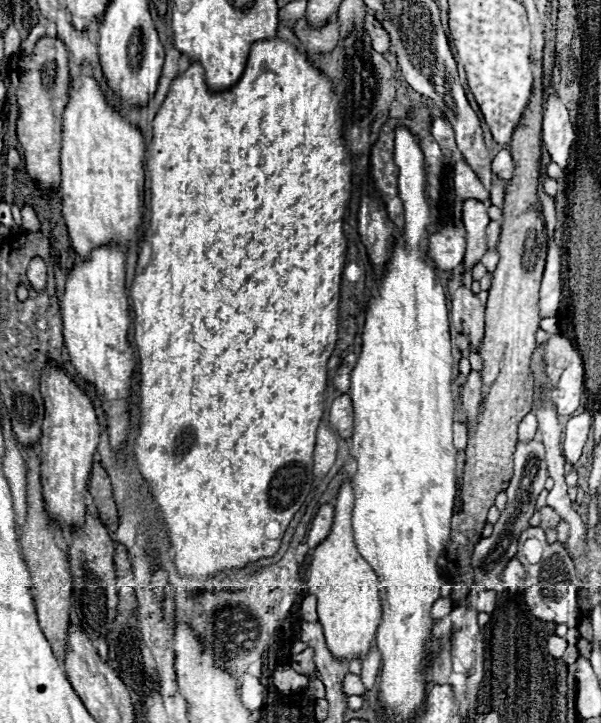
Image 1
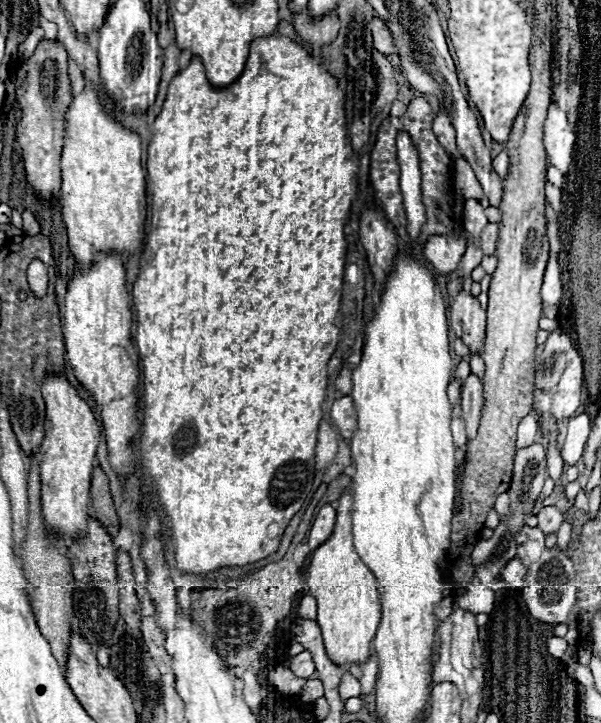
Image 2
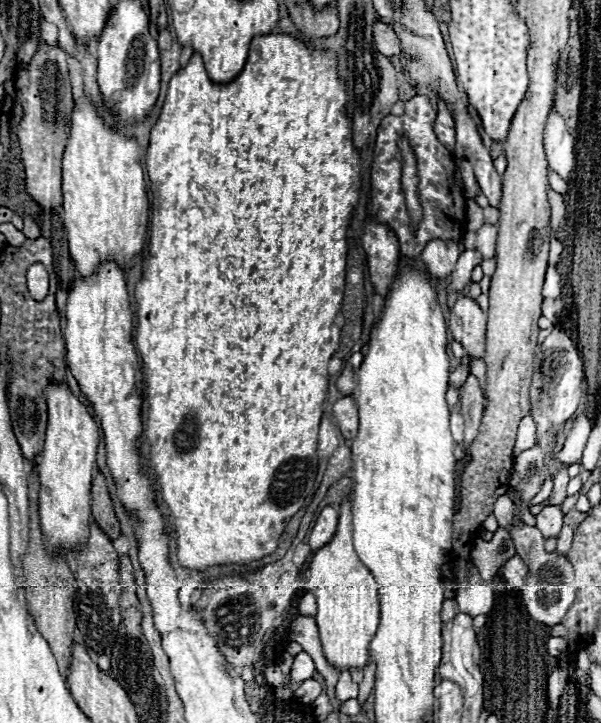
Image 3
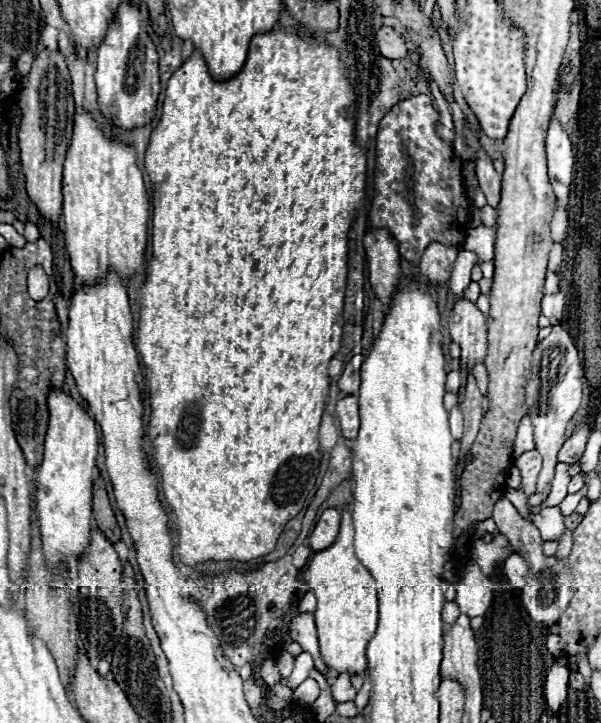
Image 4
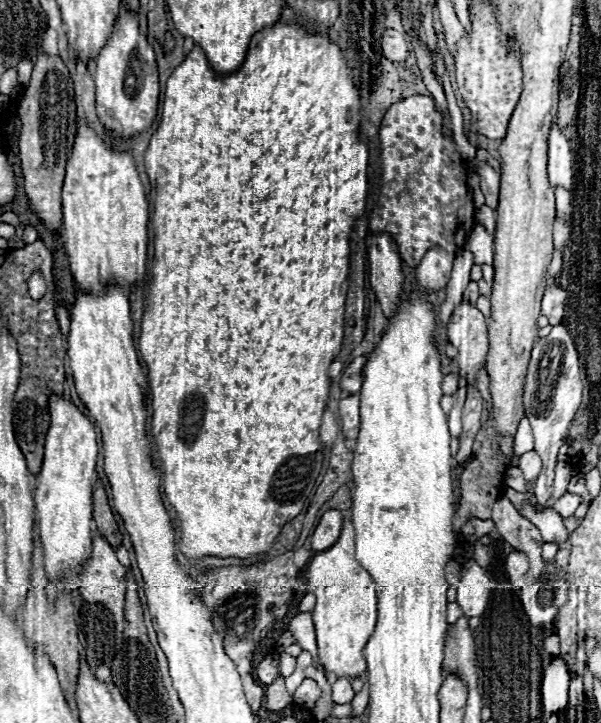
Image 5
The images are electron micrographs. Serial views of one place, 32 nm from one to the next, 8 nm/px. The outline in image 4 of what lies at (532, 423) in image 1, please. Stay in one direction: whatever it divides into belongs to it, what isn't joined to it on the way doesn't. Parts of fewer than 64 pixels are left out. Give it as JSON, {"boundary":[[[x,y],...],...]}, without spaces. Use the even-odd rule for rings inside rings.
{"boundary":[[[524,416],[518,426],[516,442],[514,442],[514,458],[518,458],[518,454],[532,450],[532,448],[534,448],[534,426],[530,418]]]}

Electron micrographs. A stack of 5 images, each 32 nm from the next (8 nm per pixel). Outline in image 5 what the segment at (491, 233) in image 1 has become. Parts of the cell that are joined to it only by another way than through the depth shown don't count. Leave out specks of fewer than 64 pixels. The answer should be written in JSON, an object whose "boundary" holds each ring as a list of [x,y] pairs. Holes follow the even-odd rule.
{"boundary":[[[474,226],[472,232],[468,234],[468,240],[466,240],[464,248],[474,254],[474,262],[476,264],[492,264],[494,236],[486,228]]]}

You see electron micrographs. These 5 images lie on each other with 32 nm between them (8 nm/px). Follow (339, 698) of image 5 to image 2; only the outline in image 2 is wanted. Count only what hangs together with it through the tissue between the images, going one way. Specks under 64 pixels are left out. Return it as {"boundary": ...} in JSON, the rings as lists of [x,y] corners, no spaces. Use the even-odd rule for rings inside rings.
{"boundary":[[[346,672],[340,680],[340,696],[346,700],[346,698],[352,698],[352,696],[360,696],[360,692],[362,692],[360,680],[356,680],[350,672]]]}

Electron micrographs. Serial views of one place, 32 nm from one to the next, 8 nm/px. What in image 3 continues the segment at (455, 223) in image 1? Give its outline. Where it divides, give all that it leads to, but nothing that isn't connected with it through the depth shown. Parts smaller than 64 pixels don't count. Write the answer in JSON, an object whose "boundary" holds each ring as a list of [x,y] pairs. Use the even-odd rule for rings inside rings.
{"boundary":[[[434,238],[422,252],[422,266],[432,278],[446,278],[454,270],[460,254],[464,252],[462,240]]]}

